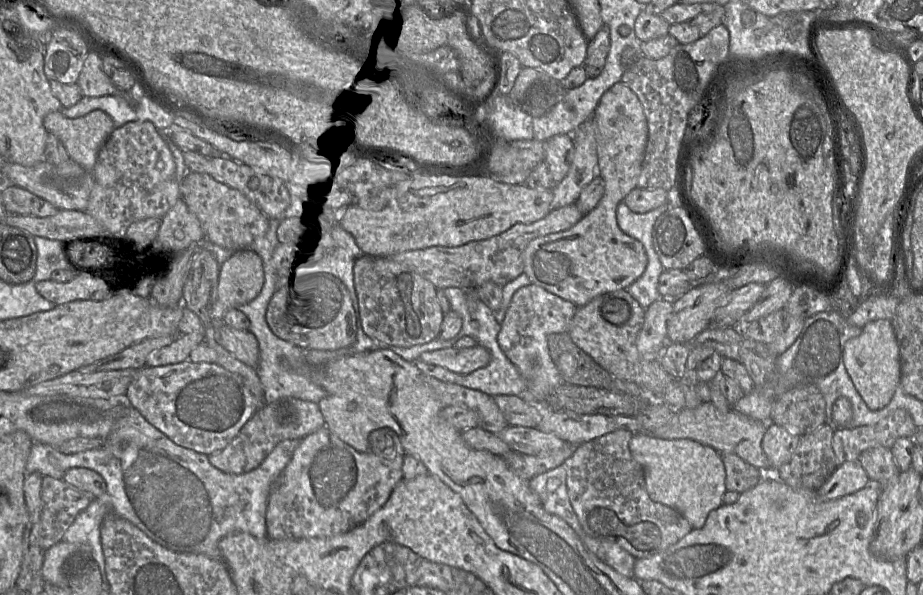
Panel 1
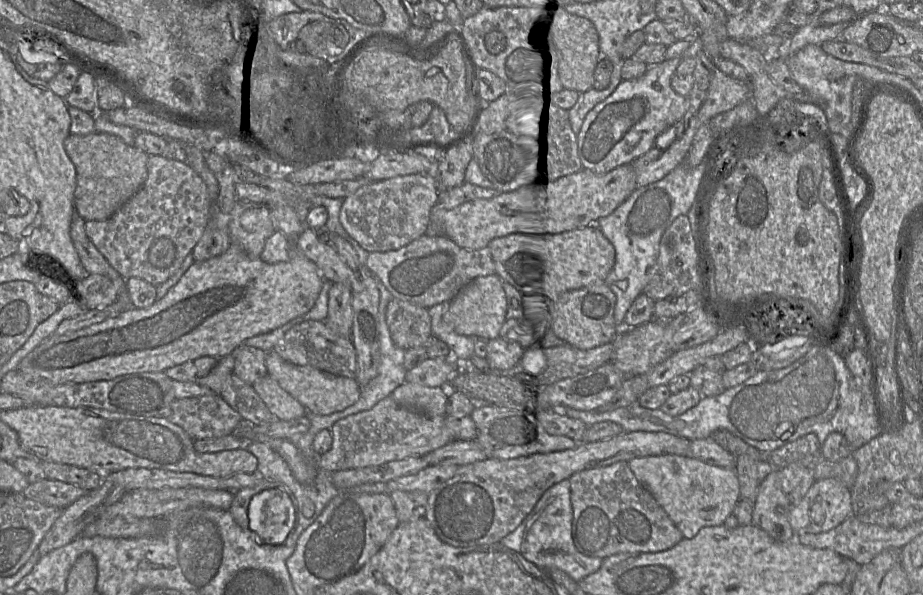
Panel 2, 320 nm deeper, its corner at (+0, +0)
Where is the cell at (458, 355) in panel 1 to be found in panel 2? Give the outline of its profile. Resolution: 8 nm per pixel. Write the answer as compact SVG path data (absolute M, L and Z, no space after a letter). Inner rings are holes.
M498 337L487 341L485 359L491 371L508 370L519 362L523 350L523 341L505 341Z

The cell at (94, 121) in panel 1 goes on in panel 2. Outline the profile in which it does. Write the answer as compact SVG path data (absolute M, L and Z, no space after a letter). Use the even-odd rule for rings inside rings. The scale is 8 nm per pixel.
M98 131L88 135L70 134L64 141L64 148L76 169L75 211L85 221L110 218L147 179L148 155L116 135Z

